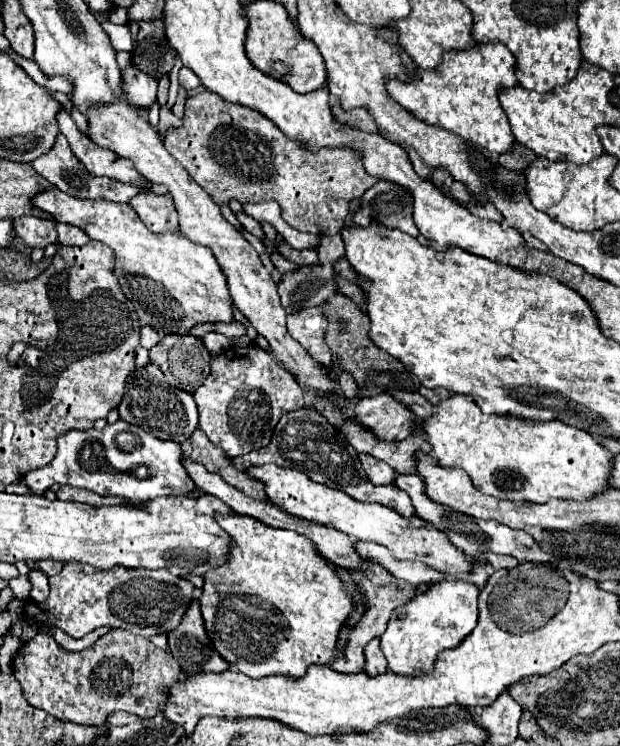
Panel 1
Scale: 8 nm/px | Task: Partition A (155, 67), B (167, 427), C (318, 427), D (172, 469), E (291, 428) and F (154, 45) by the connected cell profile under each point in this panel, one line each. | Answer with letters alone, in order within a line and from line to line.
A F
B
C E
D

